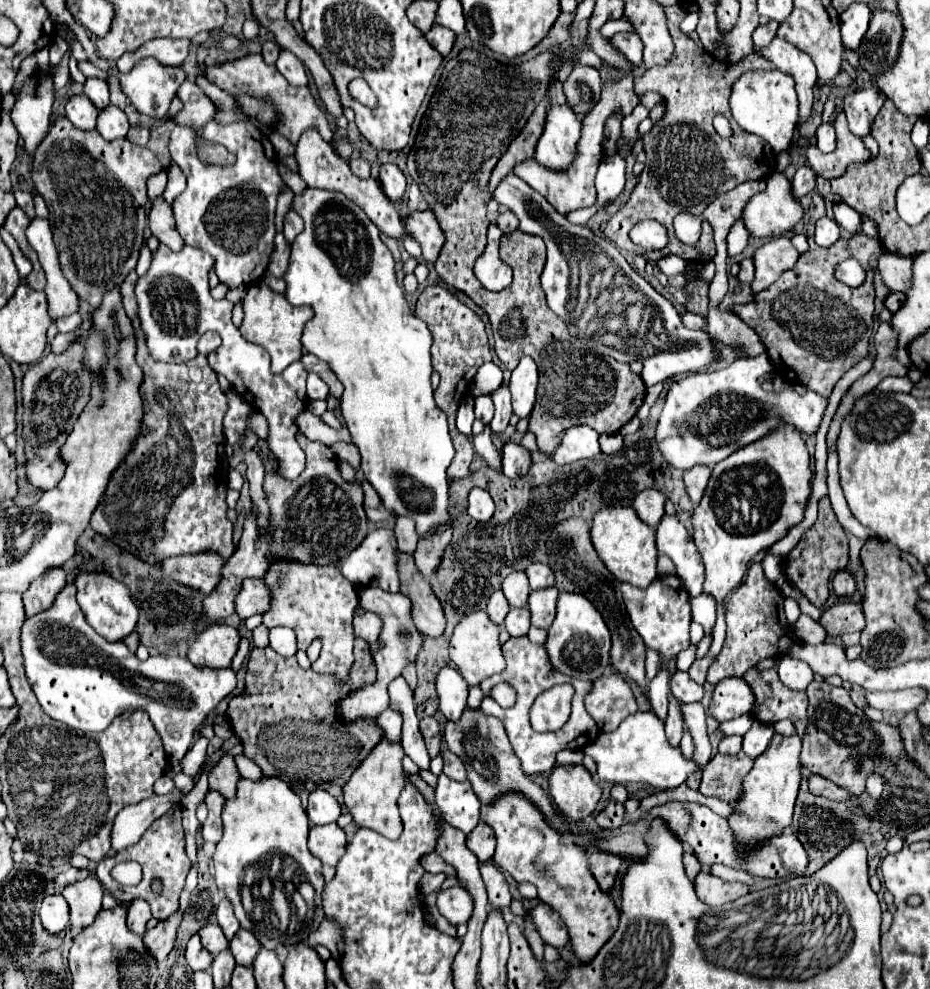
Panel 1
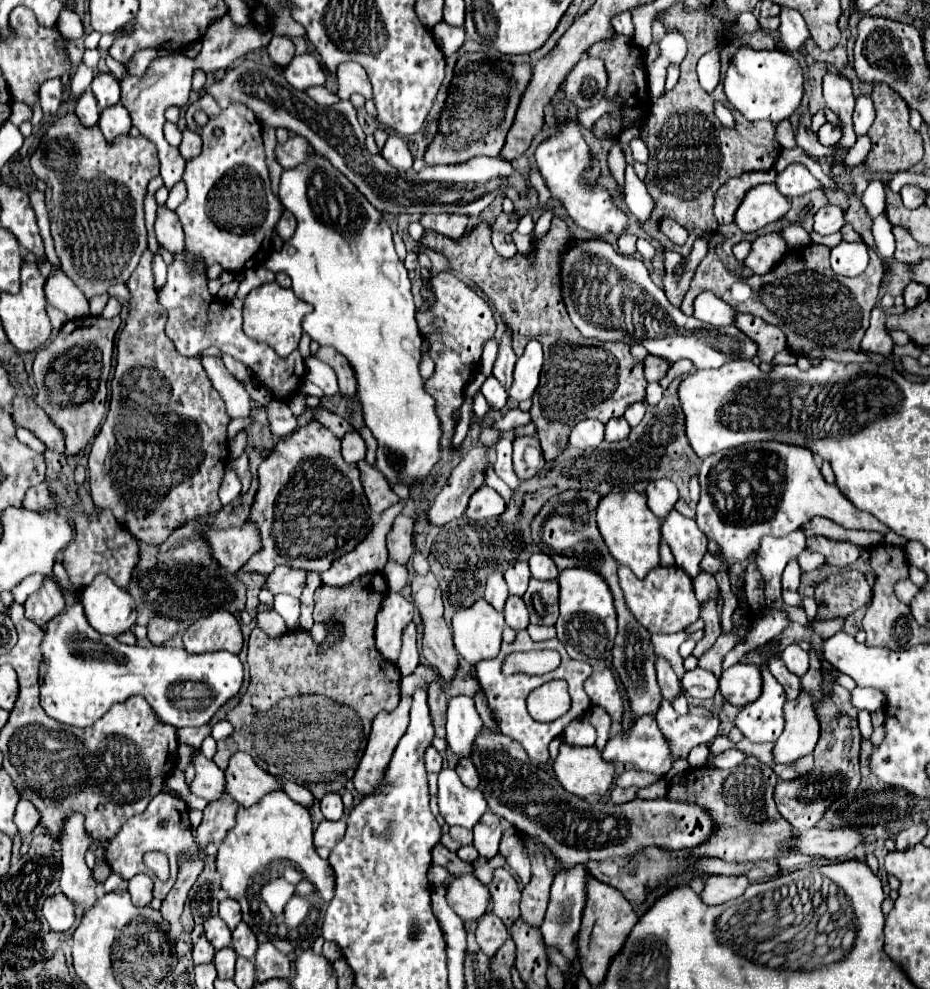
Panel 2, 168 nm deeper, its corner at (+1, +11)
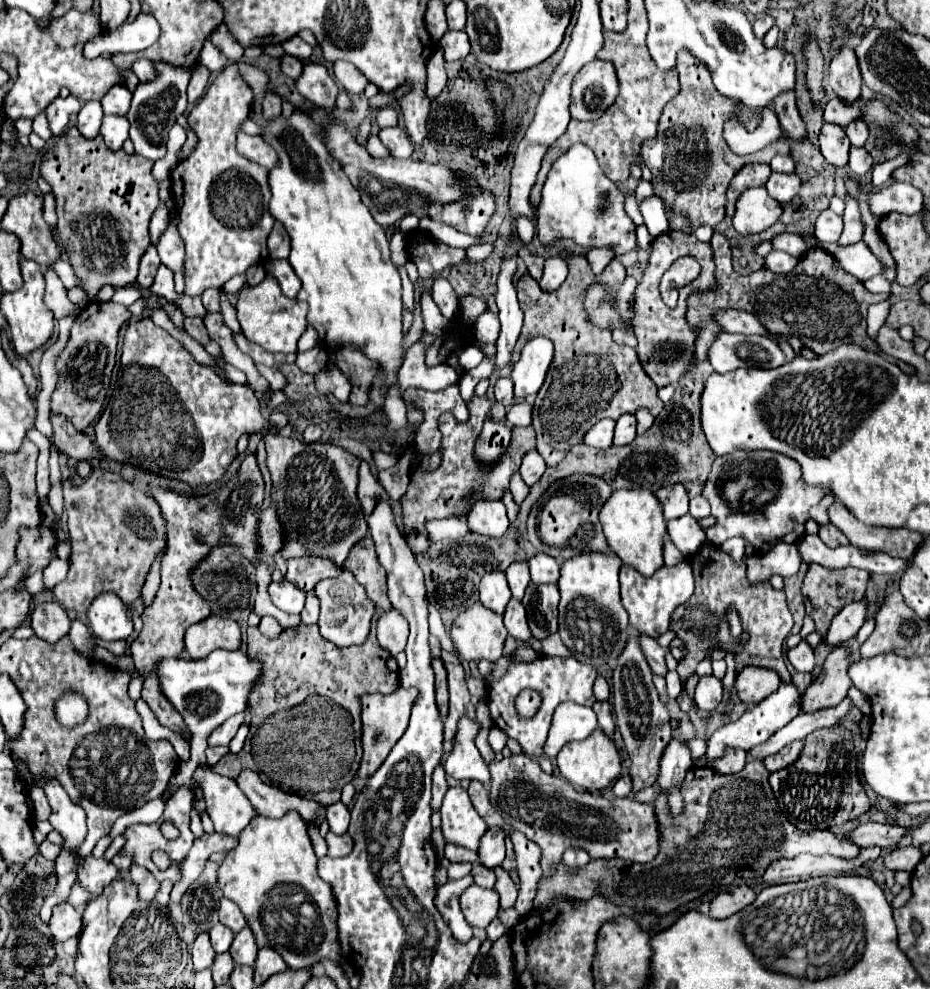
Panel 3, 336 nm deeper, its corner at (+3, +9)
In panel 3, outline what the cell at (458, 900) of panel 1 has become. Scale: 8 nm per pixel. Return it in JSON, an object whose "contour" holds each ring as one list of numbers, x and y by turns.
{"contour":[[473,884,461,894,461,910,473,928,487,928,499,912,499,894]]}

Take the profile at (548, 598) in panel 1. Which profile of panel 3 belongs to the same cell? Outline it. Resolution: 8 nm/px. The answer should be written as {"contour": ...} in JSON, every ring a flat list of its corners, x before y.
{"contour":[[529,584,529,588,525,590,523,606,527,610,527,620,533,638,543,640,557,632,557,604,557,584]]}

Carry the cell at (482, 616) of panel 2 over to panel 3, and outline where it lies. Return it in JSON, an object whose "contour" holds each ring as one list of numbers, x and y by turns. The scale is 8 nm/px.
{"contour":[[475,602,459,614,451,628,451,640,459,650,459,656,467,662,495,662,503,656,505,638,507,628,503,624,503,616,487,610,481,602]]}

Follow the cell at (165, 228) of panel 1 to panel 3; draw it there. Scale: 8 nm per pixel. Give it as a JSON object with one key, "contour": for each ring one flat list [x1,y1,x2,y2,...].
{"contour":[[169,224,167,232,161,236,159,244,159,258,161,262,173,270,173,272,183,272,183,262,185,262,185,244,177,232,177,228,173,224]]}

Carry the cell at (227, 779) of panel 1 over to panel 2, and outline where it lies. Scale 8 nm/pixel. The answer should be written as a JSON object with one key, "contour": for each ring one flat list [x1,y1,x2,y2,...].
{"contour":[[235,752,229,758,229,766,225,770,227,794,231,794,241,806,249,808,259,802,267,792,279,790,277,780,261,770,253,758,245,752]]}

